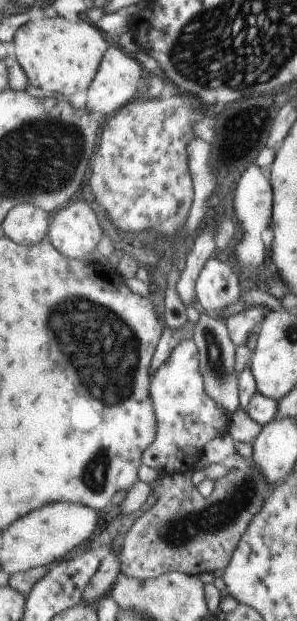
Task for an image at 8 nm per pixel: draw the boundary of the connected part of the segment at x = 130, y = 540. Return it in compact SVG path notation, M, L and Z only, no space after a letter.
M252 460L247 472L235 468L224 478L214 481L214 490L209 497L200 494L188 475L162 475L158 500L126 532L122 543L122 573L144 581L170 571L199 576L224 571L233 560L234 551L250 521L262 510L274 490L274 485L267 483Z

